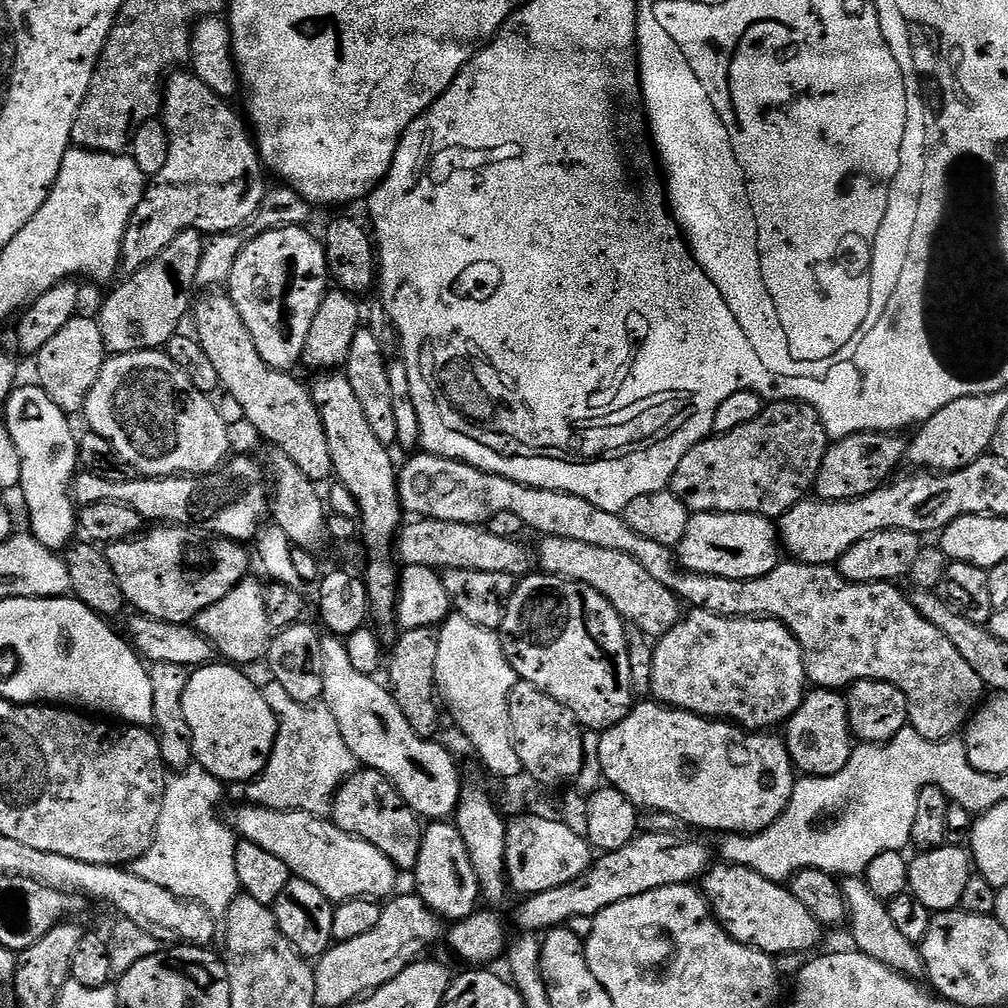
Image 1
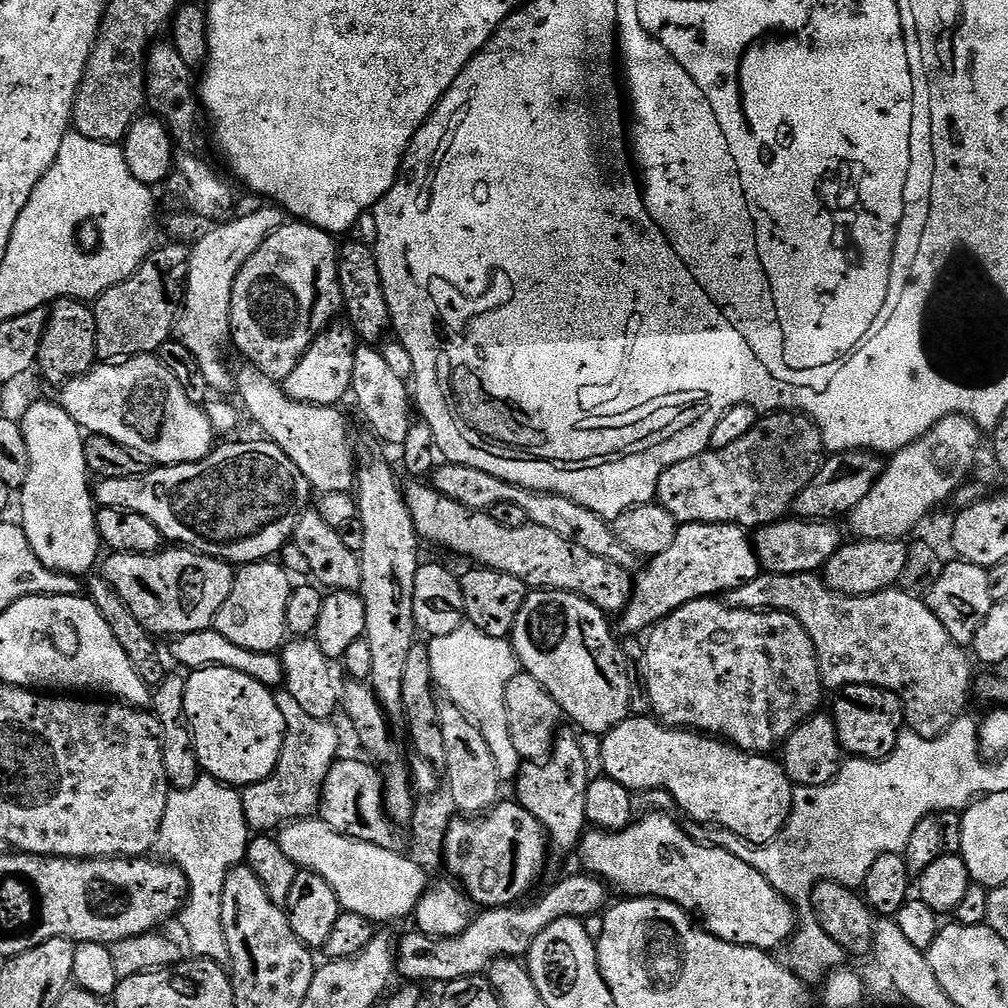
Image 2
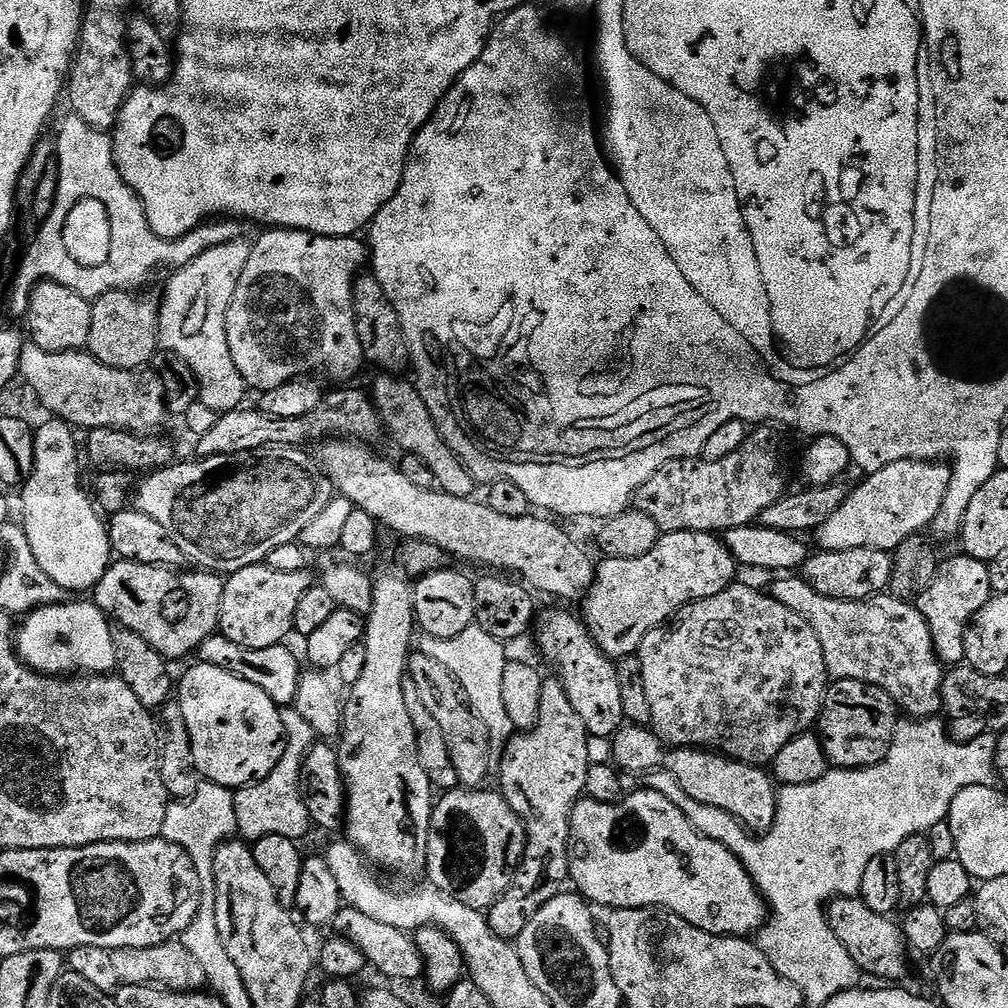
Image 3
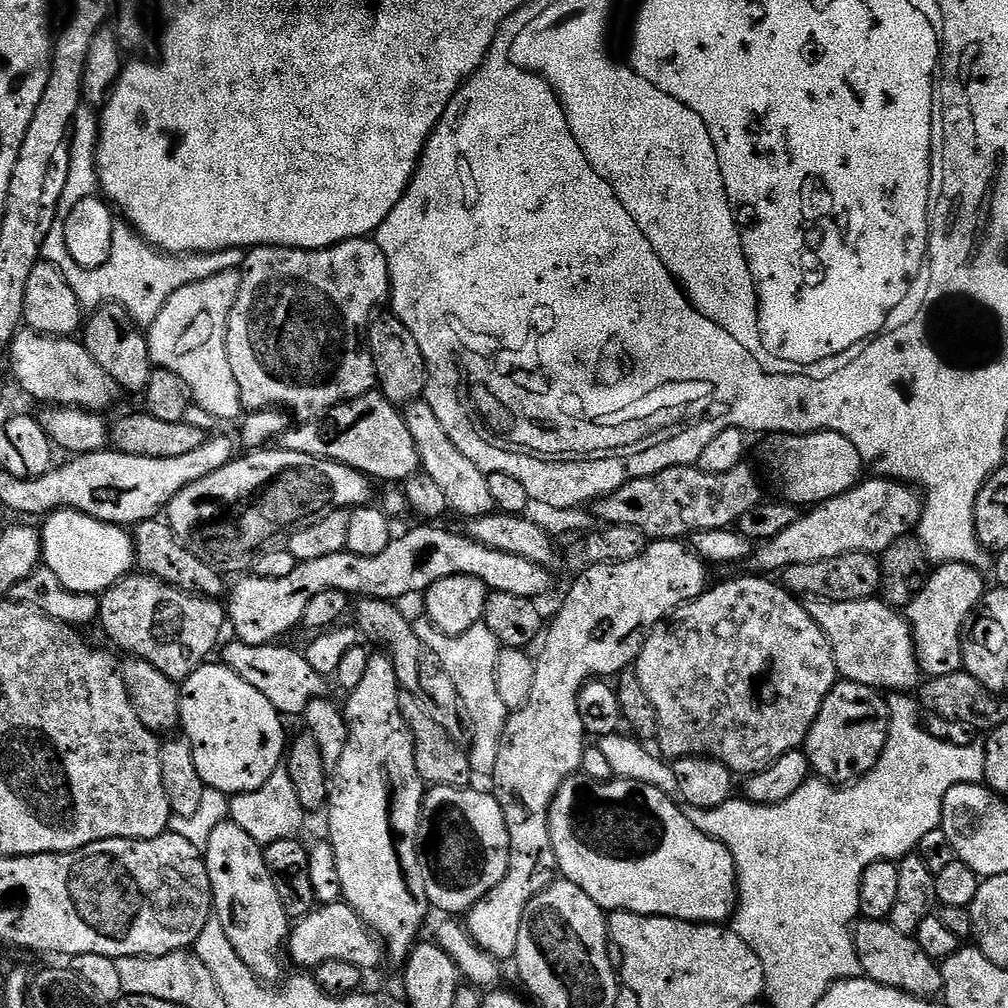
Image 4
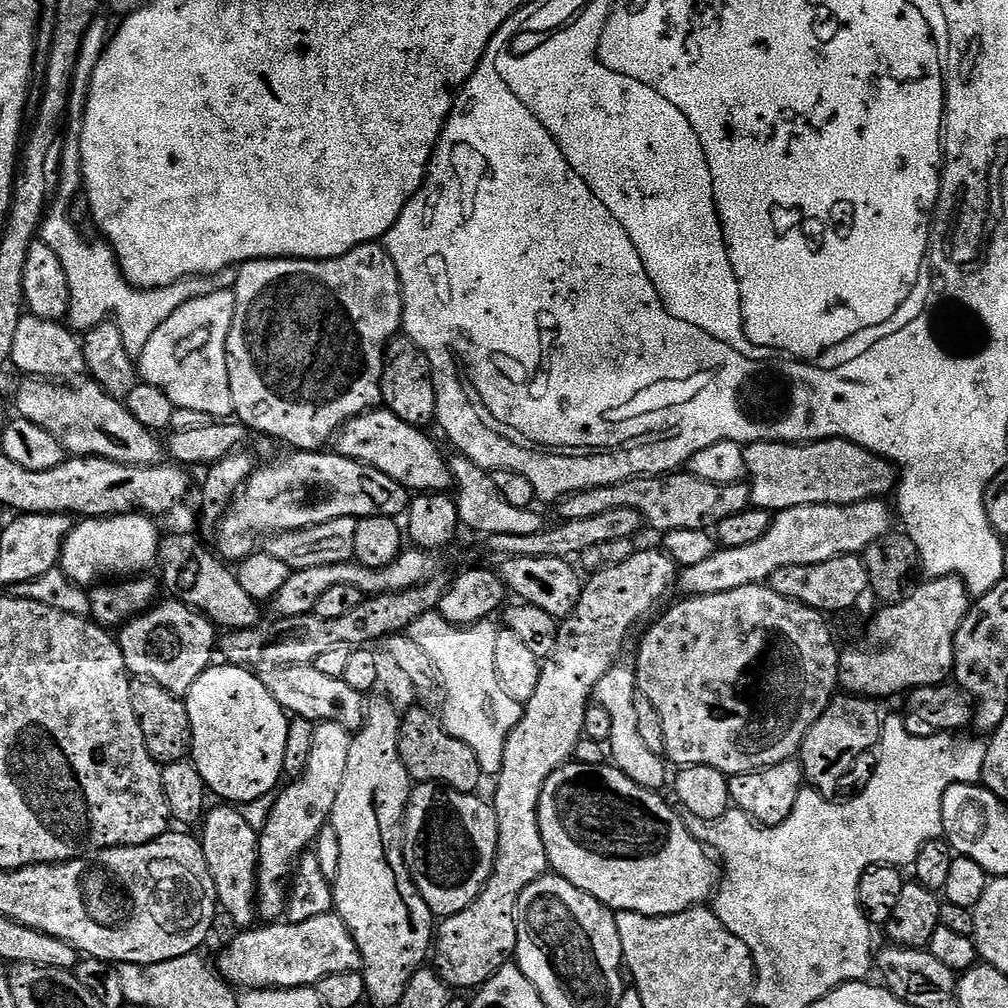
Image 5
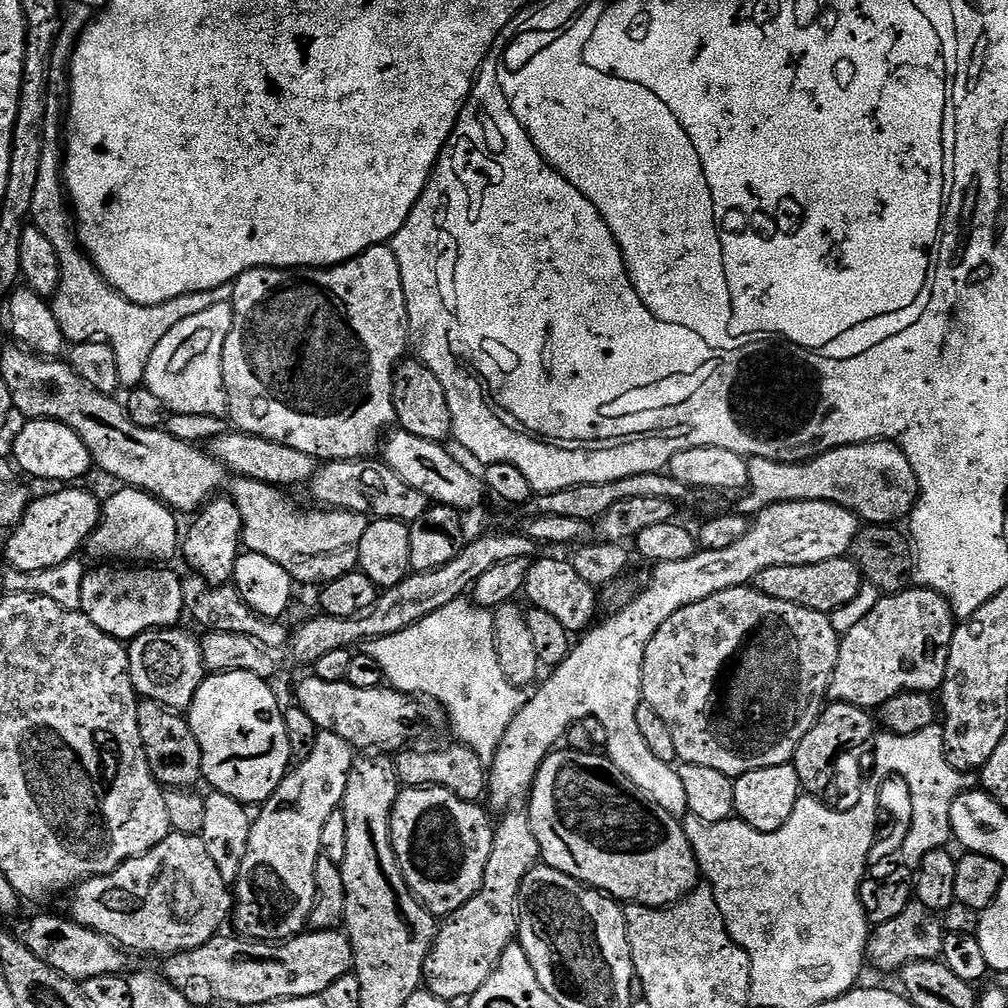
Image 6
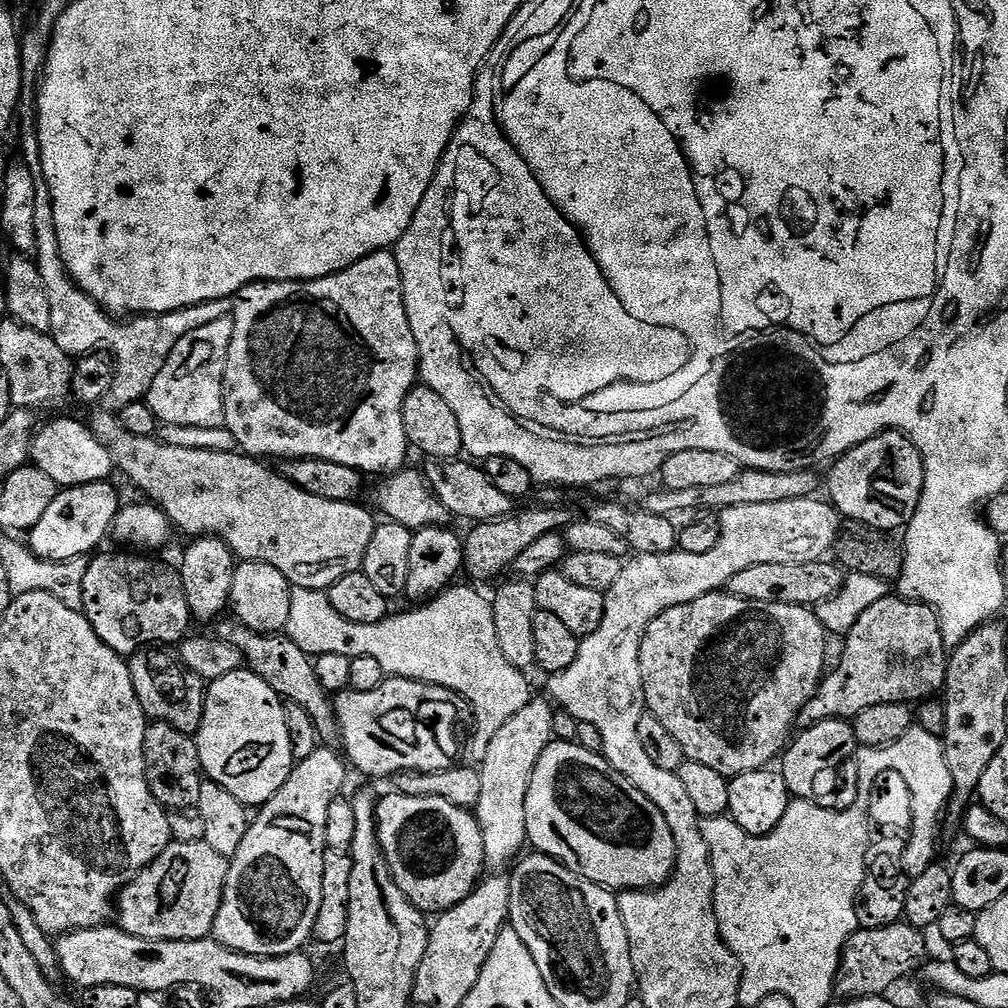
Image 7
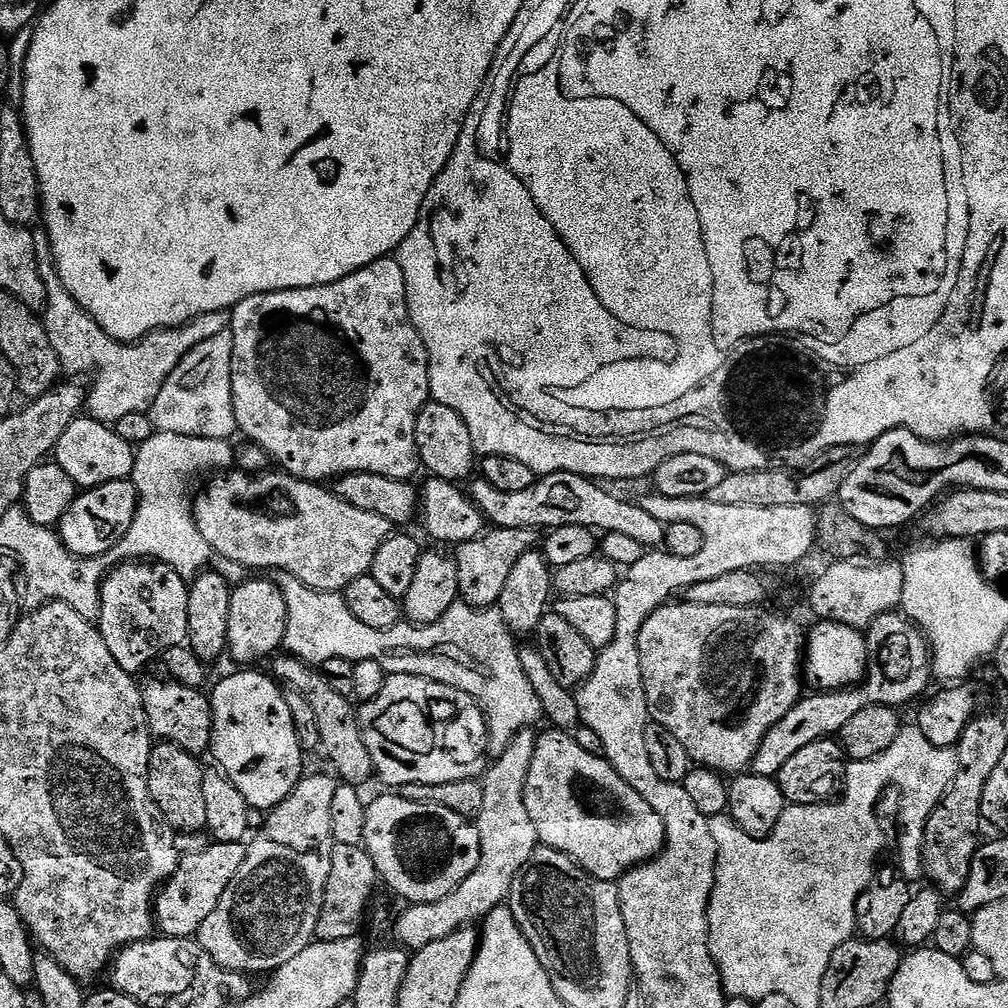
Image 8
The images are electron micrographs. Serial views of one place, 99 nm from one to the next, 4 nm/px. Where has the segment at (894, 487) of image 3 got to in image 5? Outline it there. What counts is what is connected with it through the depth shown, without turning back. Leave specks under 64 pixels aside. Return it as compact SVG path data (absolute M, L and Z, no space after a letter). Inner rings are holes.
M887 499L863 500L857 504L811 504L810 506L794 506L777 511L772 517L770 530L753 542L750 546L730 548L717 551L706 562L693 568L683 569L678 576L679 591L688 596L705 596L706 594L724 594L726 590L738 590L740 584L759 584L767 582L774 570L782 570L782 566L806 566L814 562L826 562L835 556L851 556L863 553L878 538L887 536L894 528L894 512L888 509Z

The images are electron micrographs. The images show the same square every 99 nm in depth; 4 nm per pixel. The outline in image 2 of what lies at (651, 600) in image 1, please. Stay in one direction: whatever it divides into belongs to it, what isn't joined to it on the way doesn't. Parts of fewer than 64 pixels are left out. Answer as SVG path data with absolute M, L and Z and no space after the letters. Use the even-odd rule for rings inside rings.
M412 482L402 493L414 530L421 541L428 543L429 540L440 548L449 548L452 552L469 556L473 565L493 568L502 574L514 574L514 578L528 585L529 589L553 588L559 592L584 596L605 614L619 614L628 604L634 583L629 569L618 566L613 560L598 558L598 554L589 554L582 550L582 546L546 530L546 526L529 523L498 526L498 522L494 522L487 511L462 506L462 502L446 498L439 490L424 482Z

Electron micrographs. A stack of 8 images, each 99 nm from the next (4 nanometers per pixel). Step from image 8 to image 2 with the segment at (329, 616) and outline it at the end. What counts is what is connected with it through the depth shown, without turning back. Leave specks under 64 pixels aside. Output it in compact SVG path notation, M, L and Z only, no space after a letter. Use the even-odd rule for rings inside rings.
M465 622L458 626L458 630L454 630L454 634L431 637L427 641L427 646L433 685L441 693L444 691L443 695L459 706L476 723L478 730L482 730L482 738L486 738L486 746L490 746L490 754L494 754L494 766L498 766L501 781L511 781L522 767L518 750L514 750L514 742L510 742L510 722L506 722L504 701L506 682L510 682L510 678L514 675L514 653L511 643L507 639L490 638L490 634L482 634L478 626Z

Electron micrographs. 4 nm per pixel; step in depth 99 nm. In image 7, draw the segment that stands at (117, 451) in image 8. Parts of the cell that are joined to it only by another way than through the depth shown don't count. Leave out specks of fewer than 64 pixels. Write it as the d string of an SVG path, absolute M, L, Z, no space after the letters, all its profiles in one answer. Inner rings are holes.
M52 420L32 437L31 463L50 474L61 488L73 488L83 484L99 484L114 472L112 451L104 445L87 423L80 420Z

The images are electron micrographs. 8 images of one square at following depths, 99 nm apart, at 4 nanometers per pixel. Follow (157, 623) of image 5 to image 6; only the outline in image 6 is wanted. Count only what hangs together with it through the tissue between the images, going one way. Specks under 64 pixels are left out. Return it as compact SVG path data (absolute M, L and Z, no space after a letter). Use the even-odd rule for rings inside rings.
M175 626L144 632L127 645L128 661L137 697L153 700L173 710L187 710L194 702L194 694L198 694L198 686L204 680L206 669L199 639L179 630Z

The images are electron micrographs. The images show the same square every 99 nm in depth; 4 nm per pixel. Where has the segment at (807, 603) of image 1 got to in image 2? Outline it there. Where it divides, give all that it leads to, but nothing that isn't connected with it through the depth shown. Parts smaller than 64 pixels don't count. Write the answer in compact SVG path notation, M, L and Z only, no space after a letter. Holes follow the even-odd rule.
M441 463L431 473L431 487L436 488L446 498L454 498L454 502L462 502L462 506L470 506L481 510L491 510L498 502L514 502L526 514L529 524L546 526L554 534L582 546L589 554L598 554L598 558L613 560L618 566L631 569L632 563L637 563L638 557L622 546L612 530L611 523L604 520L594 510L586 510L586 506L578 506L565 496L553 492L535 492L529 488L521 488L518 484L511 484L502 478L494 478L494 474L486 474L486 470L474 470L474 466ZM803 572L761 574L727 593L726 602L732 608L788 612L798 618L806 634L810 634L810 642L814 642L820 682L825 689L839 690L847 684L869 684L890 690L902 702L905 725L922 738L932 740L941 736L954 721L965 715L968 692L970 696L974 688L973 661L969 653L946 634L946 626L934 618L919 595L894 587L869 596L843 596L829 590L819 575Z

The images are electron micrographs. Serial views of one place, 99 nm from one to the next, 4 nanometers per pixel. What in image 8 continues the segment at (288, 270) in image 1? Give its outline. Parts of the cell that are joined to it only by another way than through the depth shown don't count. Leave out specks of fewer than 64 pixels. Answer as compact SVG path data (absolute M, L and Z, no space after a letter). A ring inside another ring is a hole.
M385 258L382 260L375 260L370 266L366 266L362 270L358 270L354 274L350 274L346 278L342 278L333 284L326 286L314 286L313 288L291 288L290 290L282 290L281 292L263 292L257 296L251 296L245 300L241 300L235 308L231 309L232 313L232 405L234 406L234 418L236 419L236 427L239 435L245 441L257 444L265 454L269 461L272 460L273 465L279 466L283 471L287 472L290 476L297 476L300 480L310 480L313 482L328 482L333 478L339 478L350 474L351 472L369 472L370 474L382 474L386 478L394 478L395 480L413 479L412 475L415 474L416 468L418 472L418 457L416 454L416 443L414 442L414 426L418 414L424 408L424 405L429 403L430 393L432 387L430 386L430 374L428 373L428 351L424 345L424 339L418 334L418 330L412 324L412 319L408 313L408 303L406 302L406 278L402 278L402 266L399 259Z

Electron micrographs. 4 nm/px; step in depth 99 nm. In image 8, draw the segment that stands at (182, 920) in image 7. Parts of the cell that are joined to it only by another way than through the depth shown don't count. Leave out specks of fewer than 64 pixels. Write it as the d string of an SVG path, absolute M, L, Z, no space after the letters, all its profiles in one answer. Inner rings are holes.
M215 842L209 843L208 848L201 852L181 855L180 865L173 872L171 869L166 883L154 897L154 920L159 931L165 937L195 937L202 922L214 914L214 906L218 906L218 898L222 898L226 886L230 886L230 878L238 870L241 855L240 844Z

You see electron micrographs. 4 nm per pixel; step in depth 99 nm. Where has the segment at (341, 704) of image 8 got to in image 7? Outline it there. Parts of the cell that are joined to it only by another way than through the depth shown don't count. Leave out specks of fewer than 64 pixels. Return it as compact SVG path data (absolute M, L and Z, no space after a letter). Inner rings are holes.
M235 618L221 619L216 626L217 628L214 628L216 637L236 647L251 672L258 674L258 678L269 684L287 703L302 706L302 710L310 714L310 722L314 722L314 730L318 730L323 747L335 750L341 747L336 706L333 697L322 686L318 674L314 674L313 657L307 656L287 634L255 632Z

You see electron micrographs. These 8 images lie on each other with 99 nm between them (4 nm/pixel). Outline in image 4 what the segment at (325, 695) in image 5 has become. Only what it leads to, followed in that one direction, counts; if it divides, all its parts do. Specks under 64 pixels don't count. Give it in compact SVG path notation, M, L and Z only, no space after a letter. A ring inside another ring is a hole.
M233 639L231 643L223 645L223 648L225 647L223 663L232 668L234 674L238 674L238 678L250 682L254 690L266 694L266 698L270 698L270 702L285 717L296 715L299 717L306 712L308 704L313 699L325 695L325 677L317 674L310 666L310 662L306 662L303 651L295 652L292 648L280 648L279 643L250 646L237 639Z

